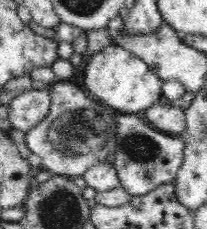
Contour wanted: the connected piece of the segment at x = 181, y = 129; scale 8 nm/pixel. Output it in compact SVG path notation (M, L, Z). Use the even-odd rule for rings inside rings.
M152 105L144 111L146 119L152 123L154 131L166 133L166 135L184 135L188 131L186 123L186 111L170 105Z

